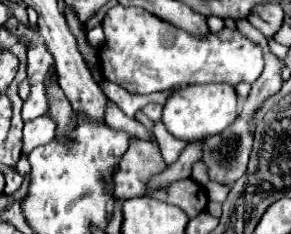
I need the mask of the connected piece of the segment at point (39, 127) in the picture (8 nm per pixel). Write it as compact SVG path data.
M36 117L36 119L24 123L22 132L23 146L21 154L26 156L36 145L46 145L54 139L54 125L44 117Z

